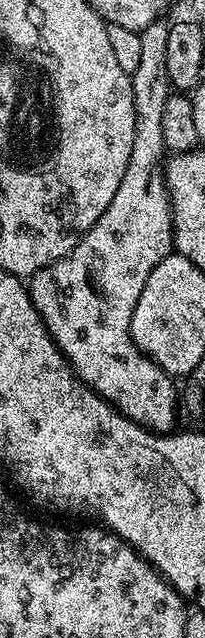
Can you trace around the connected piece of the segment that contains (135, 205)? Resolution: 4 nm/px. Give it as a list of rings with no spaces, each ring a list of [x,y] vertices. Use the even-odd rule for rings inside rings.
[[[158,21],[147,25],[139,34],[141,36],[141,46],[139,48],[139,66],[135,68],[135,73],[131,76],[133,81],[133,104],[135,105],[135,145],[131,145],[131,161],[127,161],[127,173],[123,173],[123,181],[119,181],[119,189],[115,192],[115,197],[111,197],[111,205],[103,209],[103,217],[91,225],[91,229],[59,261],[47,265],[43,269],[36,271],[28,280],[29,296],[35,305],[35,309],[41,315],[41,320],[53,338],[53,344],[65,355],[66,361],[73,366],[73,372],[77,374],[81,382],[86,383],[97,395],[101,395],[112,405],[114,411],[125,415],[131,421],[138,423],[140,427],[146,427],[149,431],[158,433],[169,433],[178,426],[177,423],[177,387],[174,376],[169,375],[159,364],[154,363],[152,359],[141,352],[133,343],[133,338],[129,332],[131,317],[135,313],[135,305],[139,301],[139,293],[143,293],[143,285],[147,285],[147,277],[151,277],[151,269],[159,265],[174,250],[173,245],[173,207],[169,204],[169,190],[165,188],[165,172],[163,170],[163,160],[166,158],[165,142],[163,141],[163,109],[167,105],[171,94],[171,84],[169,74],[167,73],[167,33],[169,32],[169,23]]]

